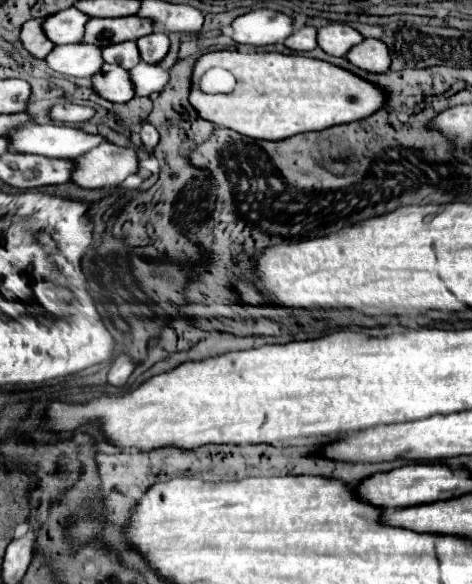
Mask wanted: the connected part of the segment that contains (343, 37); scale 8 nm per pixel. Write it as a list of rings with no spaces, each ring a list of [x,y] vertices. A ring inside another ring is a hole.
[[[332,22],[318,30],[318,46],[332,56],[346,56],[362,40],[364,36],[346,22]]]

